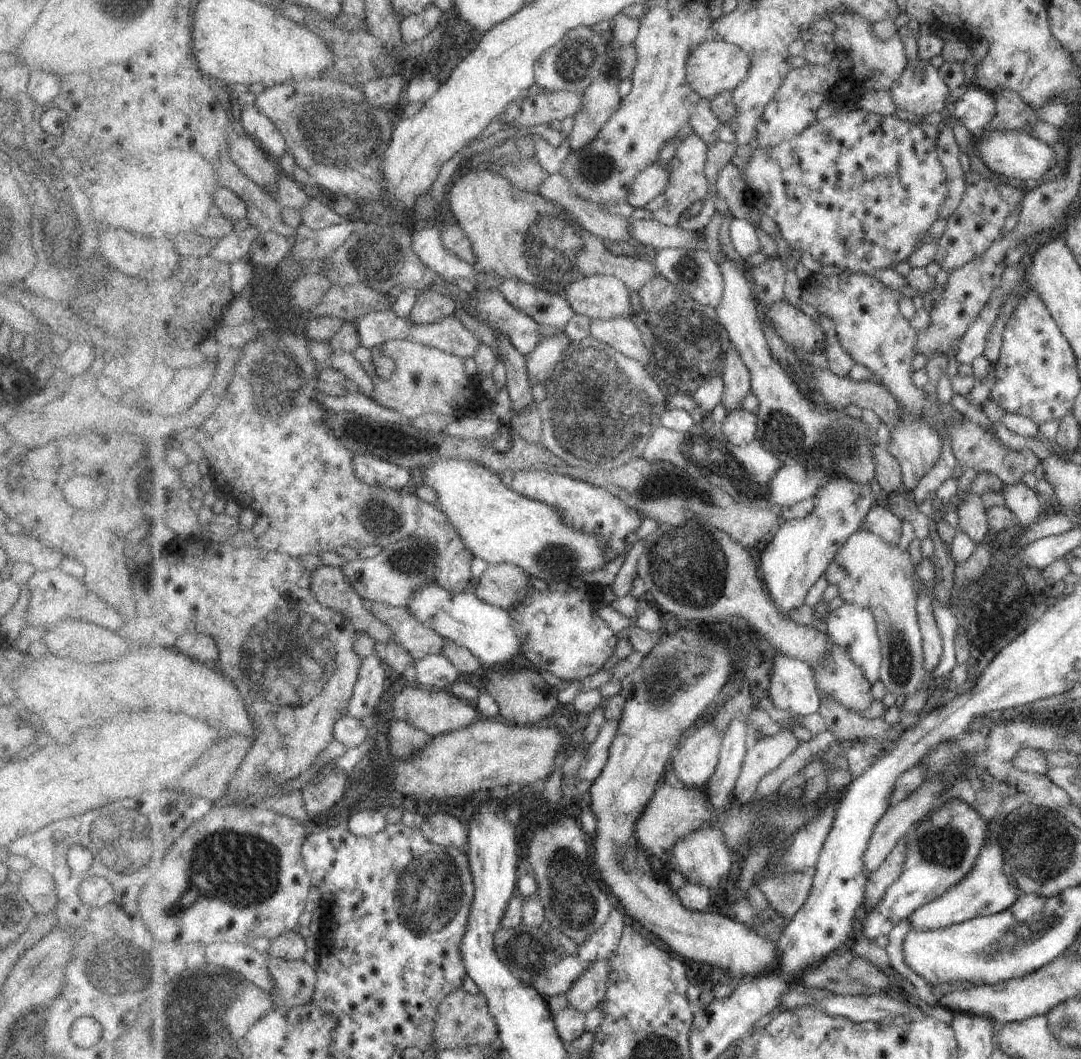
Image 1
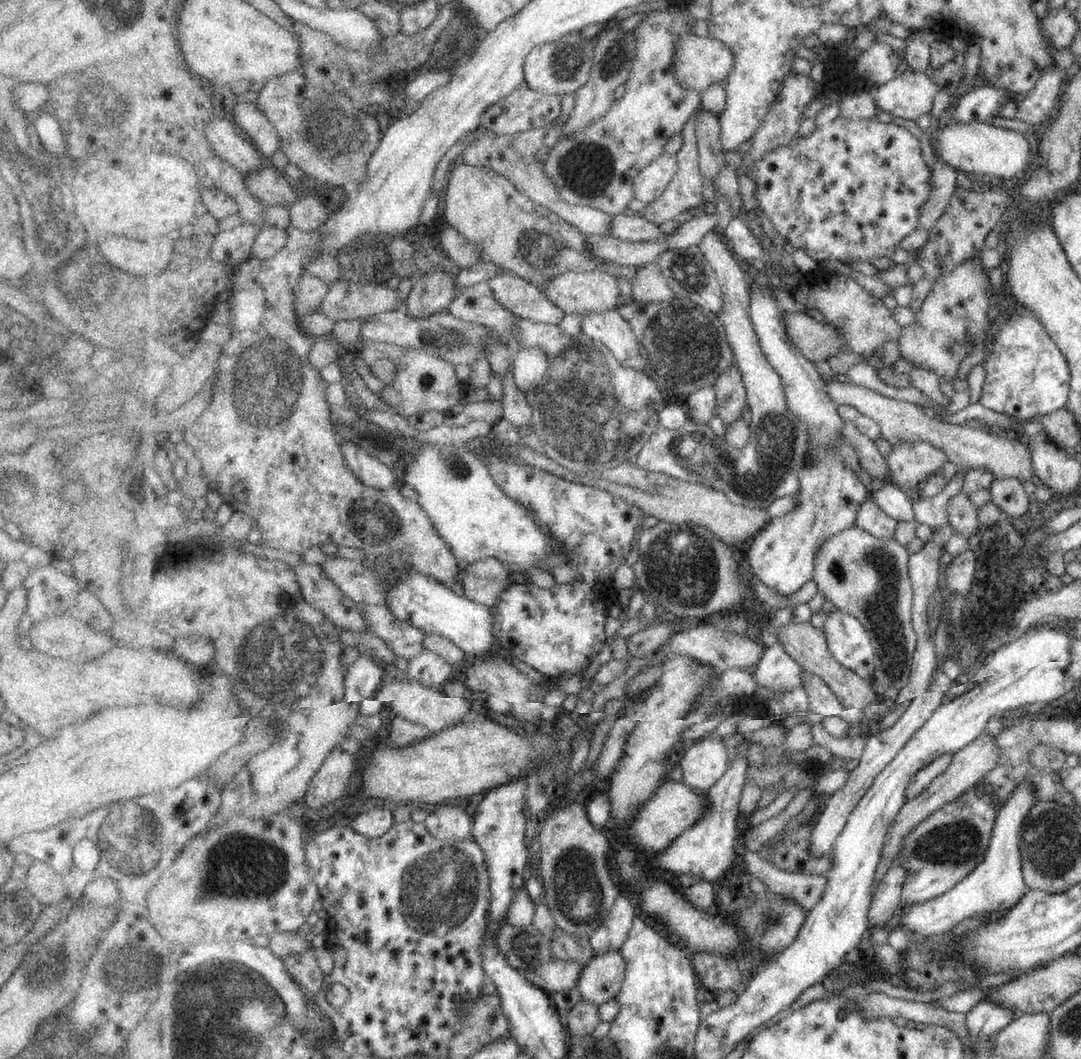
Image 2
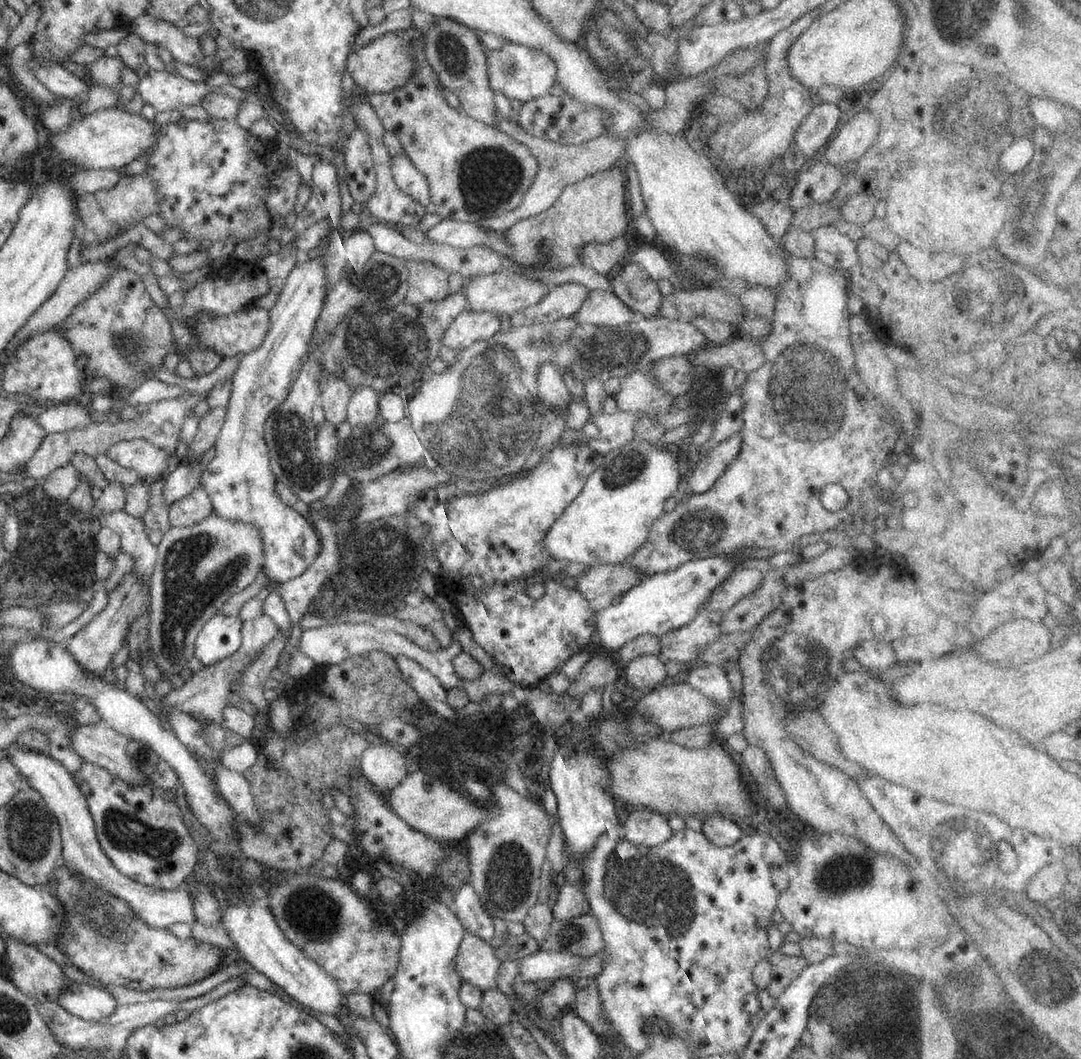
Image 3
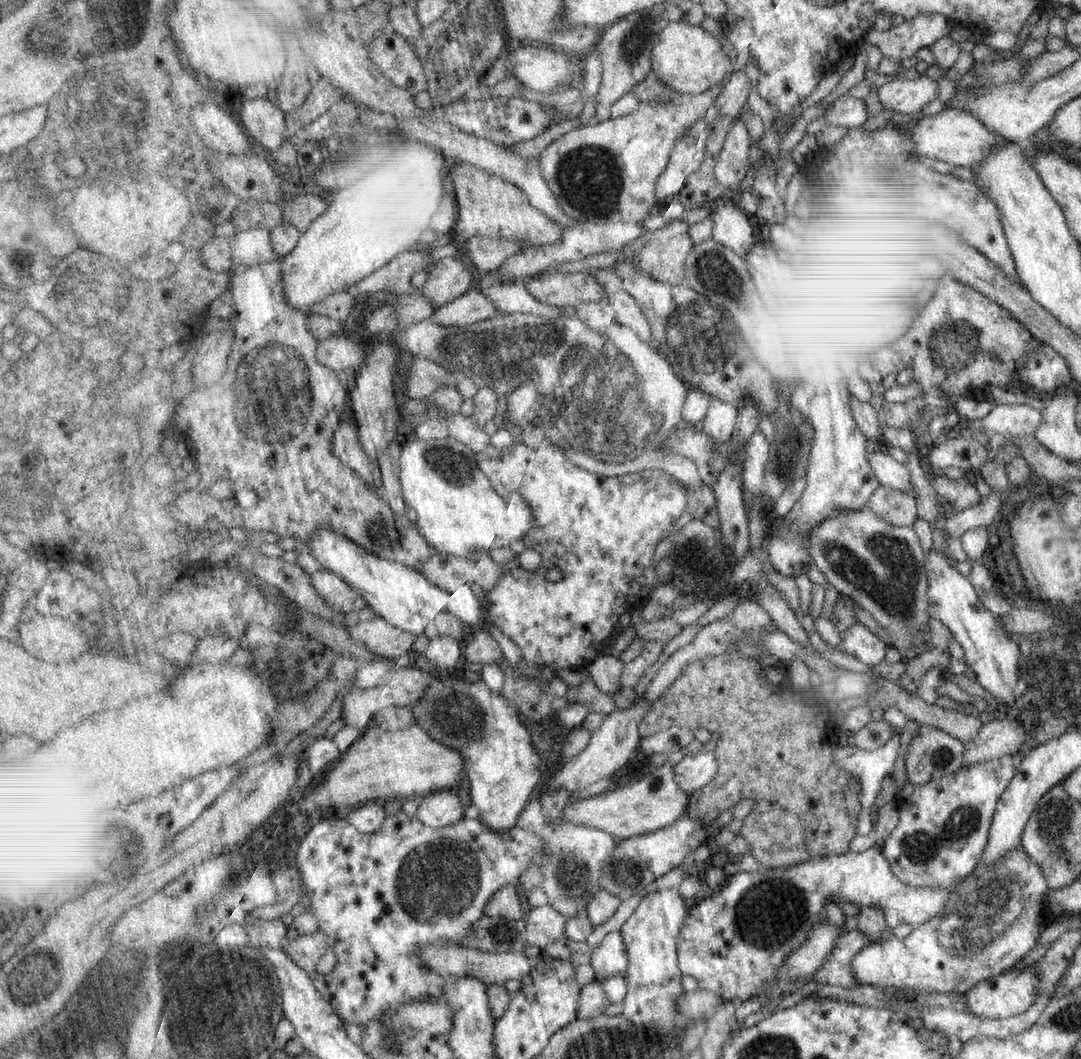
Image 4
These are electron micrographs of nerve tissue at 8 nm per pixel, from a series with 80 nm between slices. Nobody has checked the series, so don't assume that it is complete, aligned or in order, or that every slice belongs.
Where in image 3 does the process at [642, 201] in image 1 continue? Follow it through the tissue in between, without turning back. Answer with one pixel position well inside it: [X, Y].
[407, 180]

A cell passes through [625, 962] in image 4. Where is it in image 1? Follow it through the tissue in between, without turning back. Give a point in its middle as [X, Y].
[590, 993]

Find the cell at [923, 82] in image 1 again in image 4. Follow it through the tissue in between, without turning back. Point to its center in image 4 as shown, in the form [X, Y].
[908, 96]

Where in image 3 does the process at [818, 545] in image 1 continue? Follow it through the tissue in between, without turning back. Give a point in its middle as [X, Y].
[236, 481]

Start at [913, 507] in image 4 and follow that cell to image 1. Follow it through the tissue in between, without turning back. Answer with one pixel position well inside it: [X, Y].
[882, 521]

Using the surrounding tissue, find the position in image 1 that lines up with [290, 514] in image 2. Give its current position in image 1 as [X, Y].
[298, 514]

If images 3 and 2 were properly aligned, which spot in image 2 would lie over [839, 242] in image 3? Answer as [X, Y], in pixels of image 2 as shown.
[237, 234]

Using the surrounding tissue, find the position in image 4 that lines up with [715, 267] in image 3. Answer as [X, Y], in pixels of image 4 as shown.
[364, 267]

